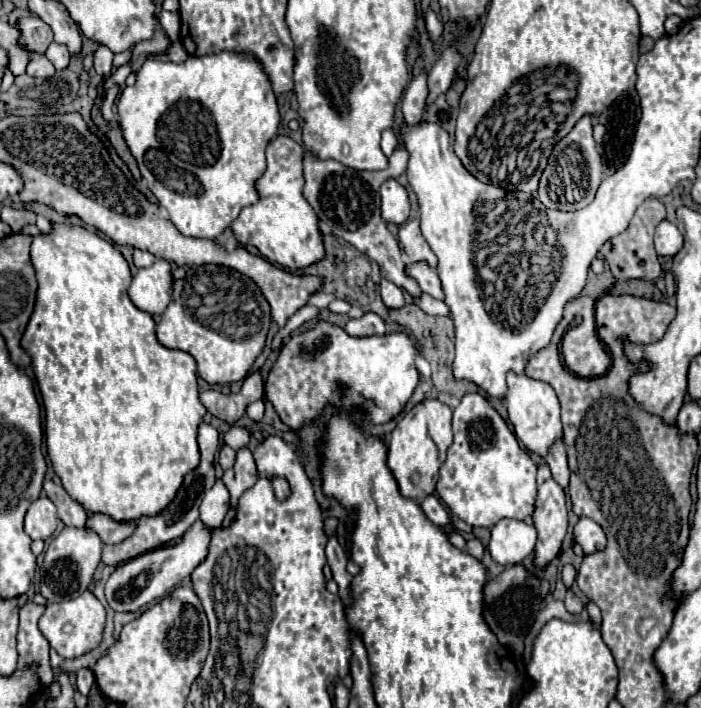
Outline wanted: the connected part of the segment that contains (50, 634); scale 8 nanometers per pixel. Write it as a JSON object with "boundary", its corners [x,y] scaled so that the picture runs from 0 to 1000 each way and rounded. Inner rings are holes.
{"boundary":[[[120,835],[108,846],[88,849],[88,852],[68,852],[63,869],[57,871],[57,891],[68,903],[71,914],[91,931],[111,931],[120,922],[128,922],[146,908],[151,883],[151,863],[146,852],[134,843],[134,838]]]}

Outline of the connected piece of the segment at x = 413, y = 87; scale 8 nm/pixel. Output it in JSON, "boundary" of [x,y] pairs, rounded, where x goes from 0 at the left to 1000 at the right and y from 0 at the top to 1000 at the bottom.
{"boundary":[[[602,100],[599,106],[593,106],[585,120],[576,129],[576,140],[573,140],[573,157],[576,157],[576,171],[582,177],[591,177],[602,168],[605,160],[605,148],[611,140],[611,100]]]}

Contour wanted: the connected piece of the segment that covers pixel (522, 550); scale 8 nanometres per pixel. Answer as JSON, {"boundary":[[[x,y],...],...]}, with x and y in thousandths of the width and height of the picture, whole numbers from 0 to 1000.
{"boundary":[[[716,733],[702,744],[702,761],[696,770],[699,784],[713,798],[745,795],[765,770],[765,744],[748,736]]]}

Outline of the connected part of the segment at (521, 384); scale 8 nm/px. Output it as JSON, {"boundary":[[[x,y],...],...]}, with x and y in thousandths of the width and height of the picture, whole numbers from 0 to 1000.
{"boundary":[[[725,527],[722,532],[725,541],[725,555],[722,555],[722,575],[725,575],[725,586],[728,595],[733,600],[736,617],[750,629],[750,634],[767,640],[767,643],[779,643],[785,629],[802,617],[802,597],[799,597],[799,569],[796,561],[790,555],[790,549],[776,541],[776,538],[765,538],[753,530],[736,530],[736,527]]]}

